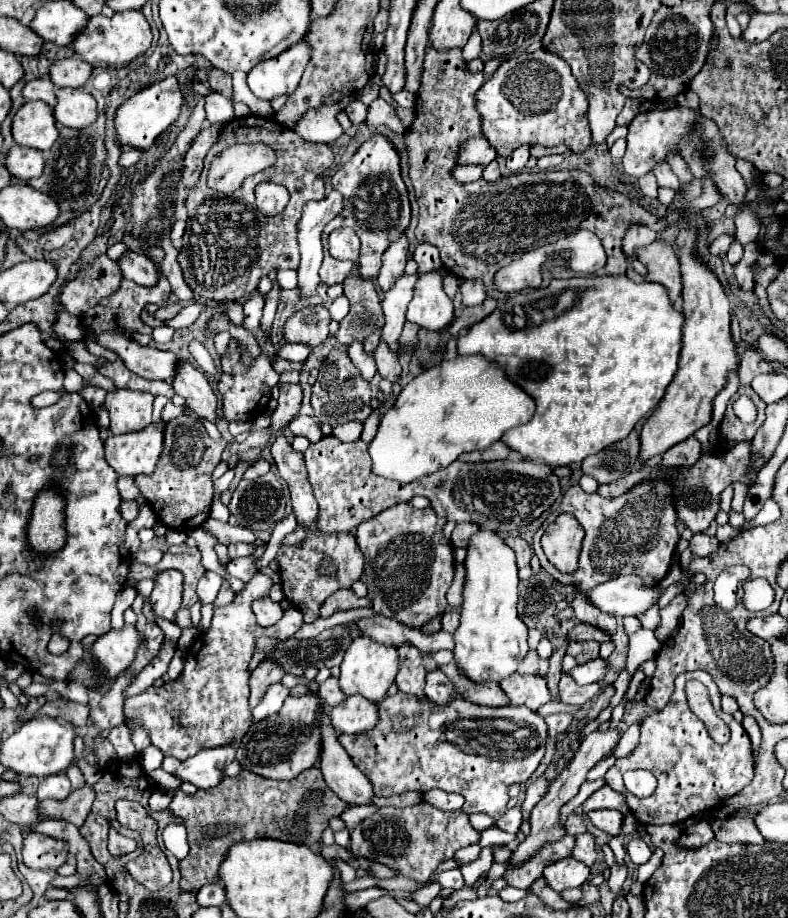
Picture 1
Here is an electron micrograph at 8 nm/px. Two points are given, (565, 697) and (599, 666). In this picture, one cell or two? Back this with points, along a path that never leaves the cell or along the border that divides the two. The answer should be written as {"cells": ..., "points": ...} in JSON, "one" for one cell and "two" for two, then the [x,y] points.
{"cells":"two","points":[[567,673],[567,676],[570,676],[571,680],[575,681],[575,684],[581,686],[589,685],[592,683],[598,684]]}

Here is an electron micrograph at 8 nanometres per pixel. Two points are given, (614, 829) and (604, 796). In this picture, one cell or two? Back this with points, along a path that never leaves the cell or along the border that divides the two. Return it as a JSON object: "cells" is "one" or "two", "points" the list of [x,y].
{"cells":"two","points":[[587,814],[590,813],[590,811],[600,809],[617,809],[620,813],[623,814]]}

